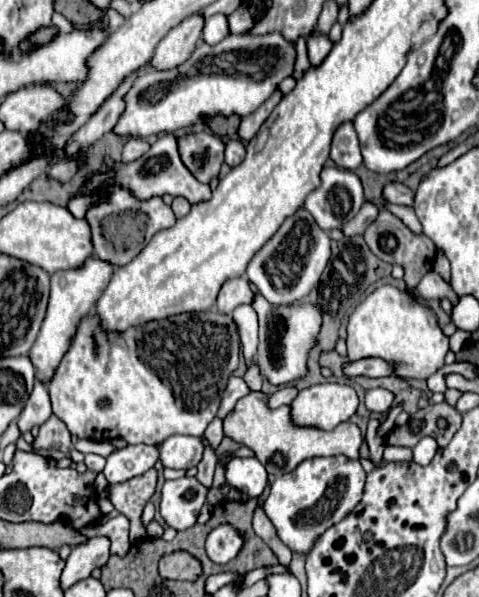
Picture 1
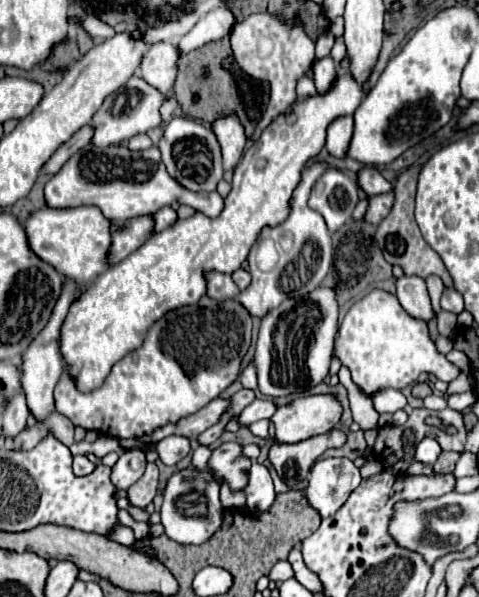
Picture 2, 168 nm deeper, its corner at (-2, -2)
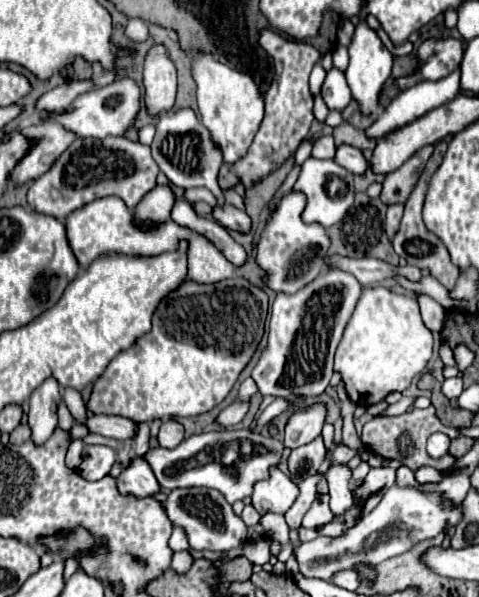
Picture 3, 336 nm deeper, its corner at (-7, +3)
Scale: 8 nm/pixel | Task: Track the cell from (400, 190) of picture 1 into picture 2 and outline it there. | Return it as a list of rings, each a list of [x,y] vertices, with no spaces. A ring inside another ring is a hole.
[[[363,168],[363,170],[359,172],[359,186],[361,186],[369,196],[387,194],[387,192],[393,190],[393,184],[391,184],[389,180],[385,180],[377,168]]]

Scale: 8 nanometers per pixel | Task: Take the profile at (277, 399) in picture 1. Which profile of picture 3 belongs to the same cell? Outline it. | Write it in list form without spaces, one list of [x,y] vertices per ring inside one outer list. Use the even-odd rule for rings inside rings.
[[[234,401],[232,405],[228,405],[226,409],[222,409],[222,411],[218,413],[216,423],[222,425],[222,427],[236,425],[236,423],[240,423],[240,421],[244,419],[246,411],[248,411],[248,403],[238,403],[238,401]]]

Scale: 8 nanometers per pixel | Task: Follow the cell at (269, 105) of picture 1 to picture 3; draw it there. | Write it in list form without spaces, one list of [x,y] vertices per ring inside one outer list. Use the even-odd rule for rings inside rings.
[[[262,31],[260,45],[274,59],[276,85],[270,83],[270,89],[266,91],[266,115],[246,157],[238,161],[238,165],[222,165],[222,171],[218,175],[218,183],[222,189],[234,189],[238,181],[244,185],[244,189],[250,189],[262,179],[266,179],[272,171],[276,171],[292,157],[300,141],[308,135],[308,129],[314,121],[312,115],[314,101],[308,91],[308,75],[314,63],[320,59],[318,49],[302,41],[288,41],[280,37],[276,31]]]

